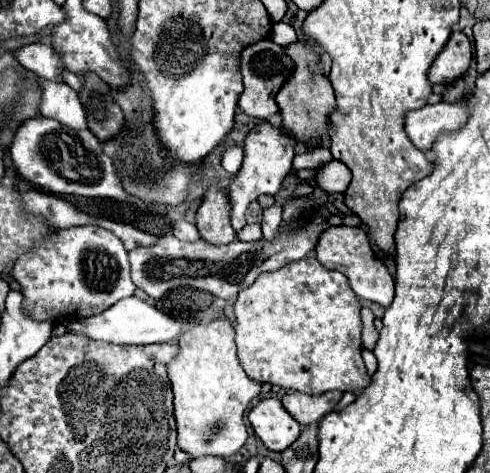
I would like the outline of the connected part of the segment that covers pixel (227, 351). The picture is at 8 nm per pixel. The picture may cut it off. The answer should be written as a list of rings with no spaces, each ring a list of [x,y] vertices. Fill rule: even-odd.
[[[228,317],[190,327],[178,339],[180,351],[168,363],[168,379],[174,393],[174,417],[178,425],[178,447],[190,457],[230,457],[244,445],[248,433],[244,411],[258,397],[260,383],[250,379],[236,355],[234,327]]]

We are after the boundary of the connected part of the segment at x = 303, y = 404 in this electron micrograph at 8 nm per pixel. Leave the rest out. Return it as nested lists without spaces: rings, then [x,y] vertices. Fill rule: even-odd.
[[[288,391],[282,397],[282,405],[300,425],[308,425],[312,421],[320,421],[326,413],[334,411],[340,397],[340,391],[328,391],[324,395],[304,395],[300,391]]]

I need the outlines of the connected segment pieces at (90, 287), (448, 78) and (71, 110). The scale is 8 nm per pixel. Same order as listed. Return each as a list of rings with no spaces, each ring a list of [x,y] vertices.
[[[78,225],[72,229],[64,229],[60,233],[52,233],[40,245],[34,245],[28,255],[22,255],[14,269],[14,279],[22,285],[22,293],[26,297],[24,309],[36,319],[56,321],[58,313],[66,317],[92,317],[112,307],[116,301],[130,297],[134,293],[134,283],[128,275],[128,253],[122,241],[108,229],[96,225]]]
[[[452,33],[444,51],[436,57],[430,67],[428,79],[432,83],[452,83],[466,73],[472,59],[472,45],[464,33]]]
[[[40,81],[42,87],[42,103],[40,113],[42,117],[56,119],[72,129],[86,129],[86,111],[78,99],[78,93],[68,87],[66,83],[56,81]]]

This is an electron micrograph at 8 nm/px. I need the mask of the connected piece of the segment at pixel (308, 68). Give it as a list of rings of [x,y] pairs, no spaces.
[[[296,41],[284,47],[284,53],[296,63],[292,75],[276,95],[276,103],[280,107],[282,125],[292,131],[294,139],[300,145],[312,147],[322,141],[322,137],[328,137],[328,113],[334,105],[334,91],[328,81],[328,77],[322,71],[320,65],[320,51],[308,43],[308,41]]]

